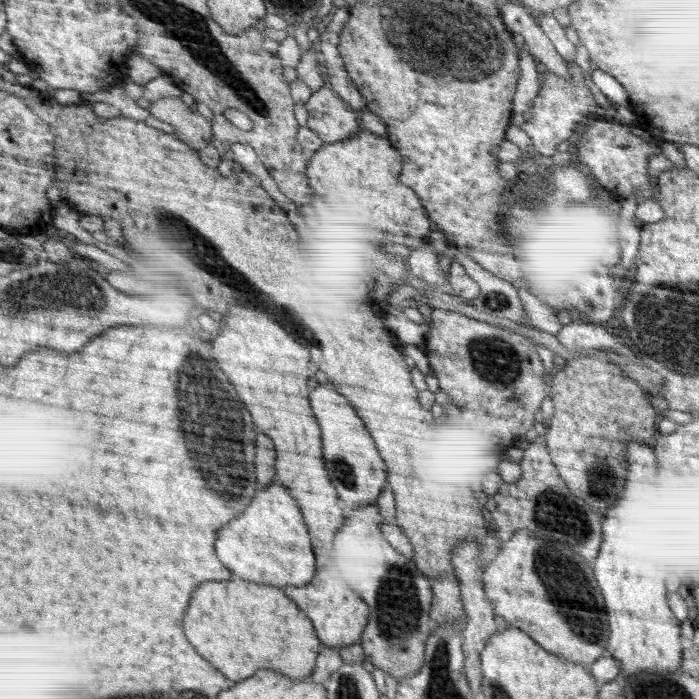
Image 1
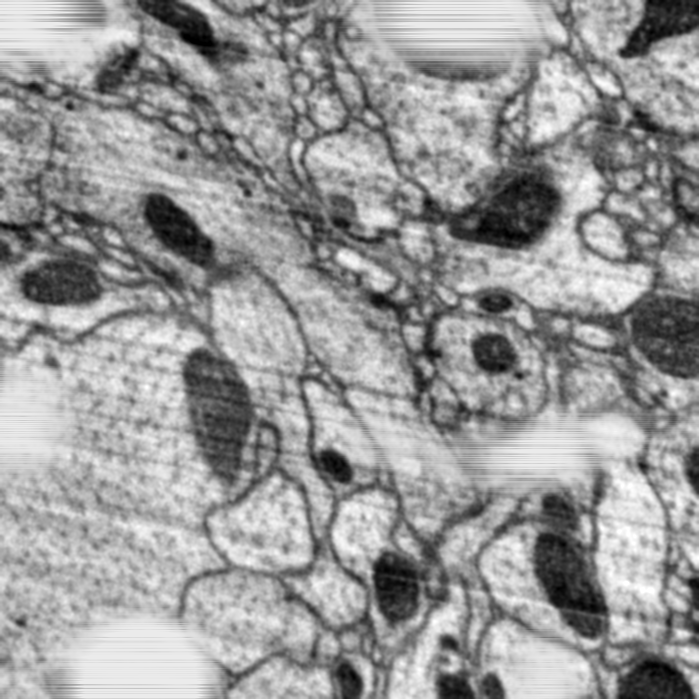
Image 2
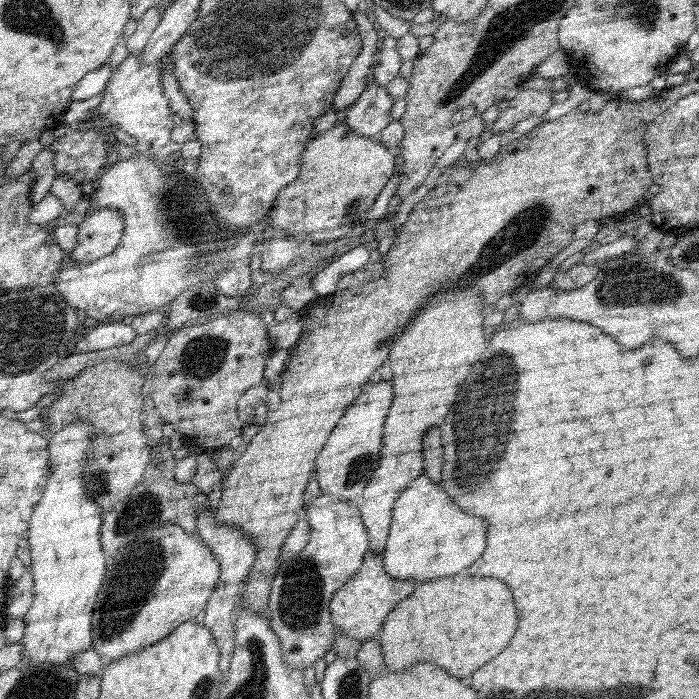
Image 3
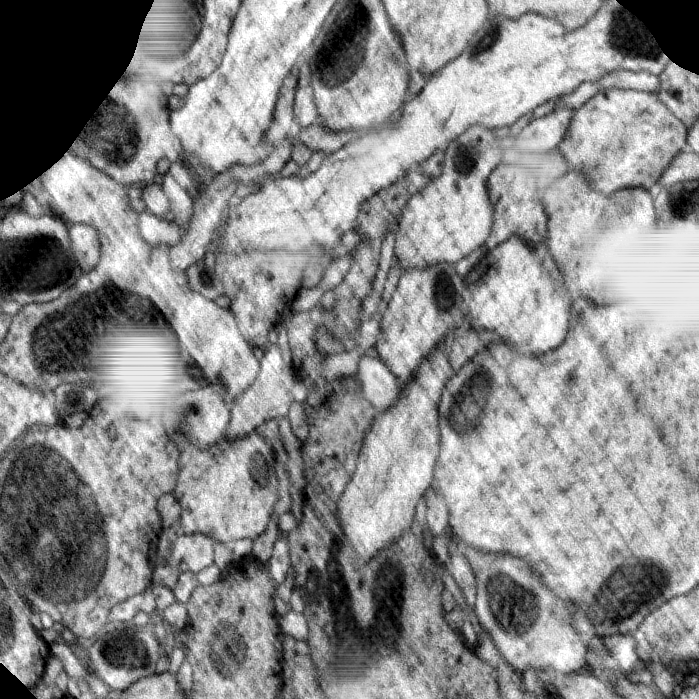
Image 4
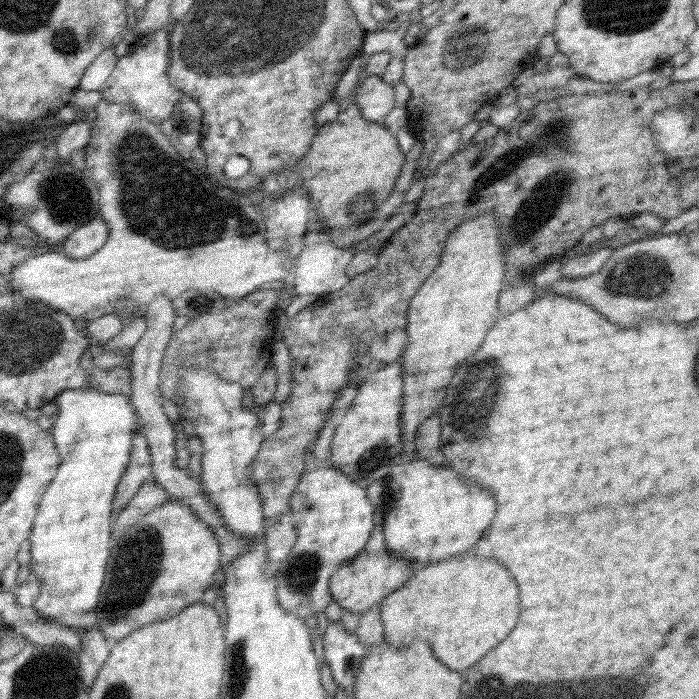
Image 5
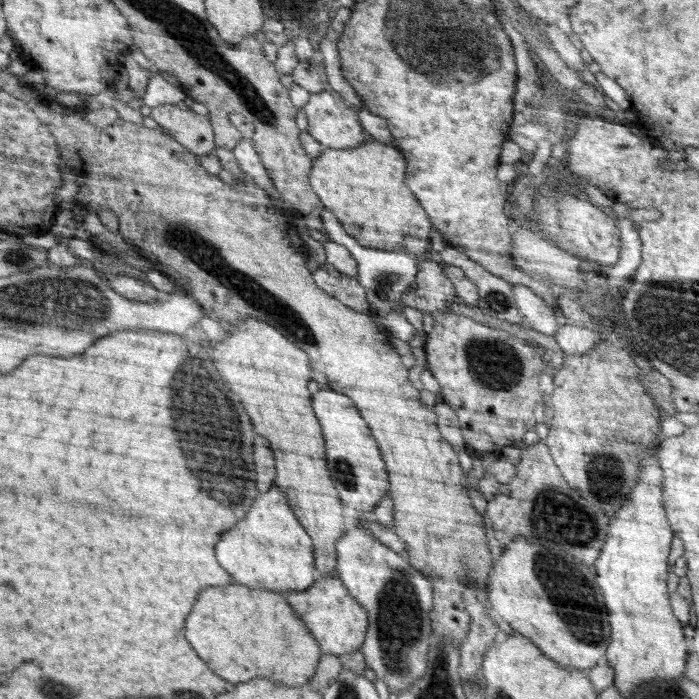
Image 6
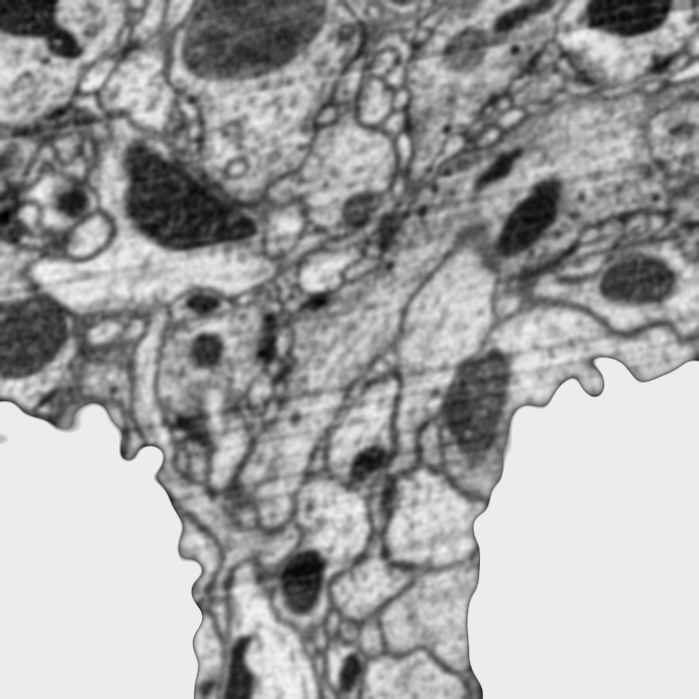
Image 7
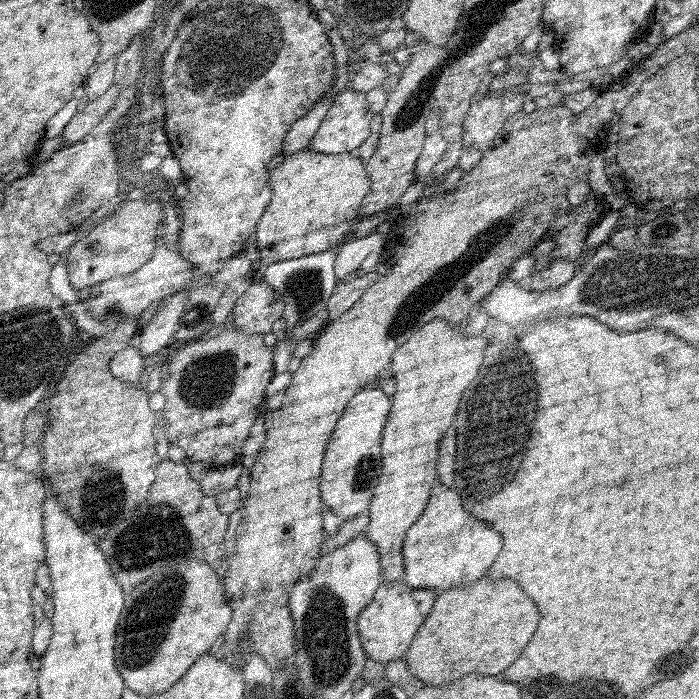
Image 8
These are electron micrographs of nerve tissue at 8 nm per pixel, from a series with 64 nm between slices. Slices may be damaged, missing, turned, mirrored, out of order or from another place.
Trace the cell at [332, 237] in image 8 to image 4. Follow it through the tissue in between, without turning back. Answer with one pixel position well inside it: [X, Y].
[228, 490]

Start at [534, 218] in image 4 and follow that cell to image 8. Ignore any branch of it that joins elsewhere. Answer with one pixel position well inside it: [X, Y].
[384, 629]

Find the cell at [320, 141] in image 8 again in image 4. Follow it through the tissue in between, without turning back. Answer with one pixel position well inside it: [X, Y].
[193, 553]

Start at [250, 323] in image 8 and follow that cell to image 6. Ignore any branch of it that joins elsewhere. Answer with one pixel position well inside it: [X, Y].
[431, 284]

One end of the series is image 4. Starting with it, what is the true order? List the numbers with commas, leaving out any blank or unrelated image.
4, 5, 7, 2, 3, 1, 6, 8

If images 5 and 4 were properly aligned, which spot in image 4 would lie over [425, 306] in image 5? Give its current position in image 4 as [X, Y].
[375, 434]

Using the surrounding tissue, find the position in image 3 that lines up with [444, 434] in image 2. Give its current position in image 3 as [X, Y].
[254, 434]

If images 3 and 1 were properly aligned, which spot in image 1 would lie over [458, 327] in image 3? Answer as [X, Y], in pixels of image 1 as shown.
[240, 327]

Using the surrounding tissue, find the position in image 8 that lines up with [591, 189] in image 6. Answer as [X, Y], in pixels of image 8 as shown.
[93, 212]

